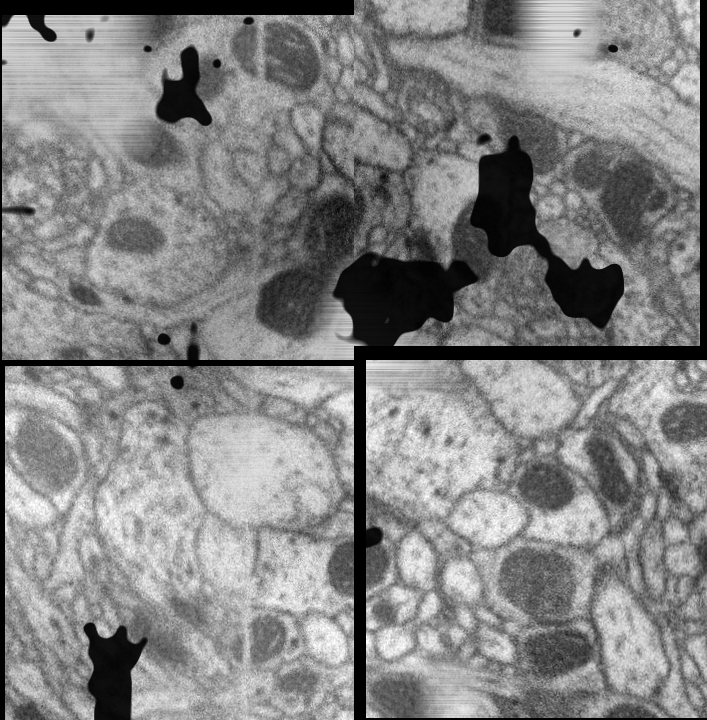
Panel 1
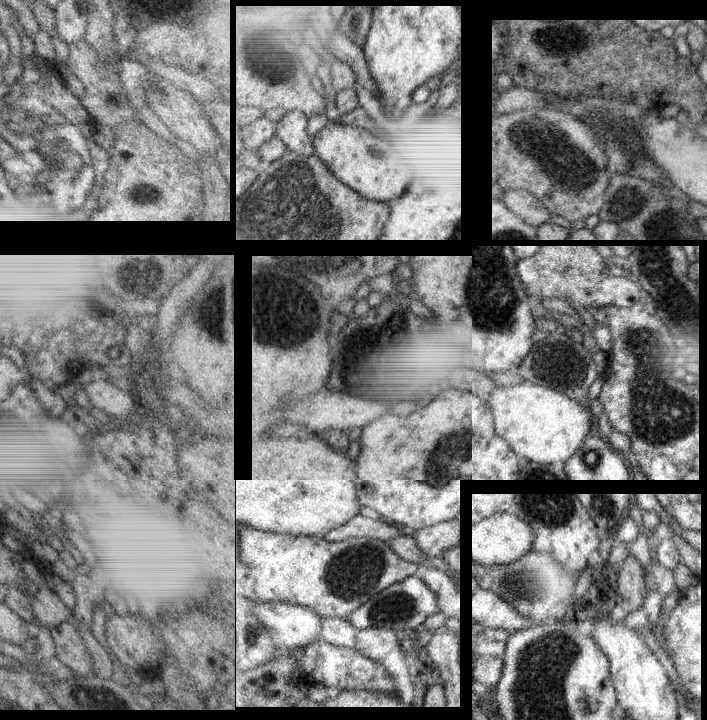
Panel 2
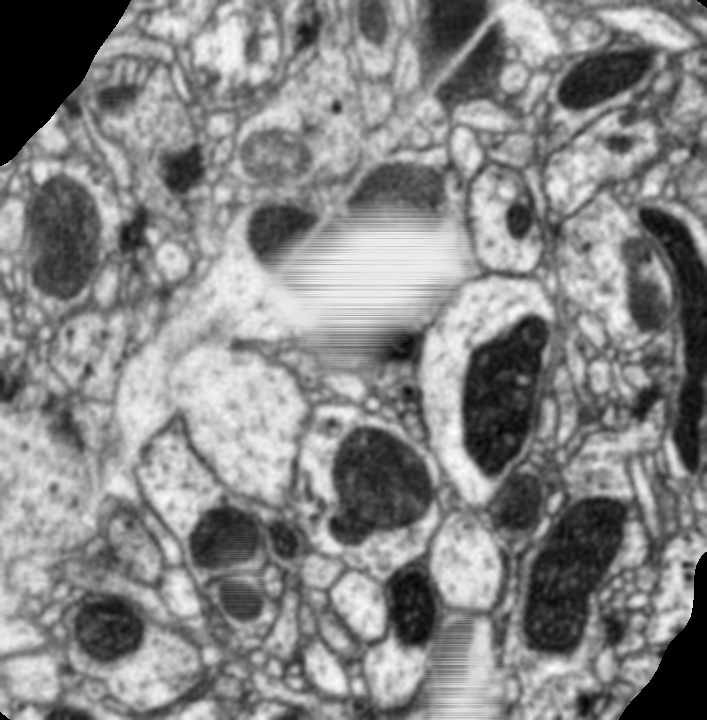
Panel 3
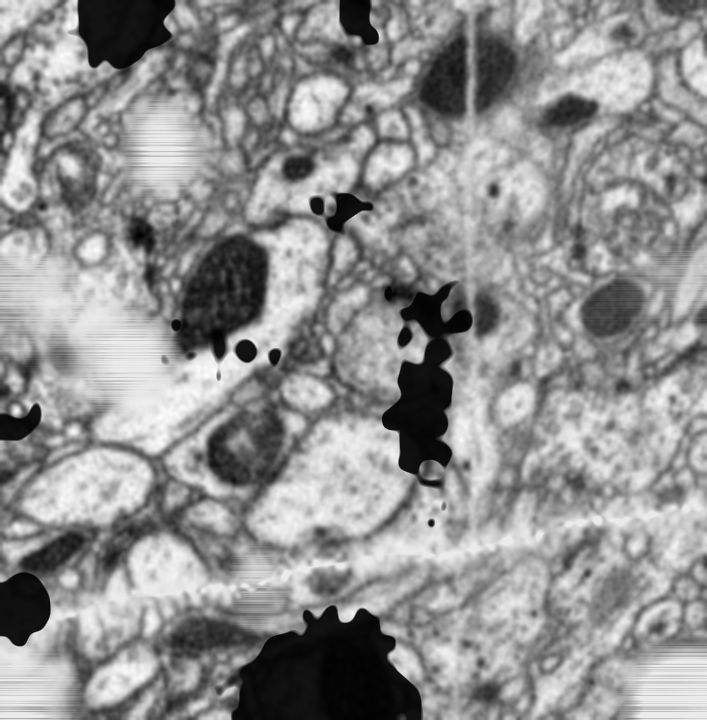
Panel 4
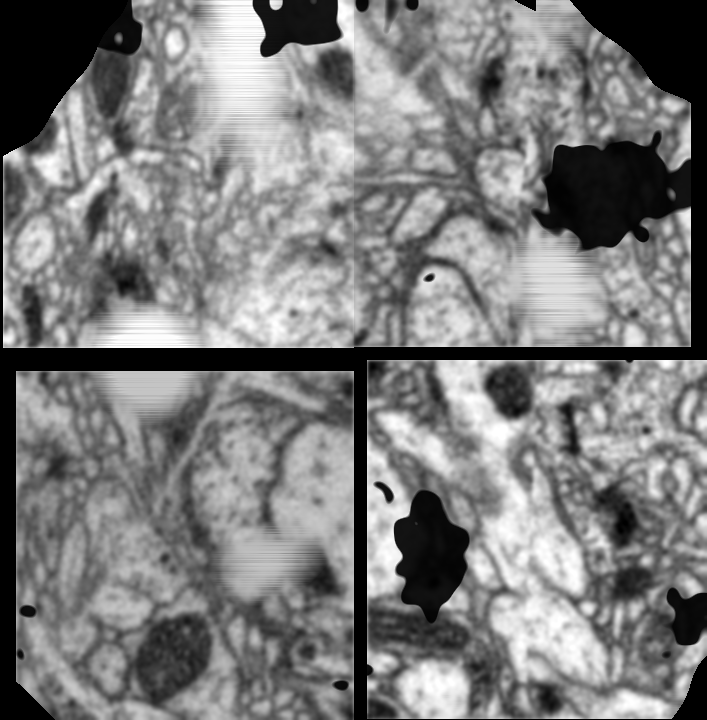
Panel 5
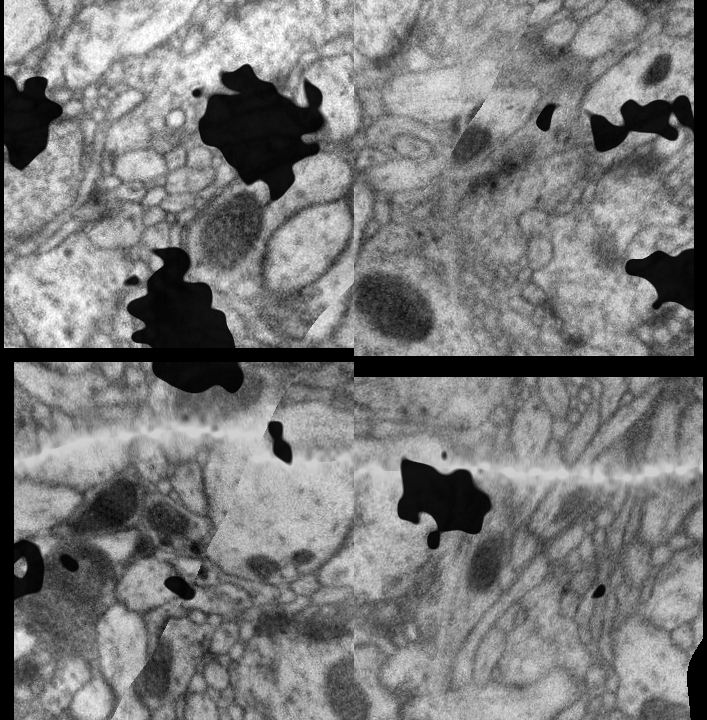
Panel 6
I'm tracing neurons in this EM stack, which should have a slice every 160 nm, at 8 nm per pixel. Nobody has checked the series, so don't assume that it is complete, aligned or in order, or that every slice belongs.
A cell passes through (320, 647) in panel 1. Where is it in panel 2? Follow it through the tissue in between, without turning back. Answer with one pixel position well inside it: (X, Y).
(293, 627)

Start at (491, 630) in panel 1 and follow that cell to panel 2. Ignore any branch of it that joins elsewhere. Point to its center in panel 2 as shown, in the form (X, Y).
(454, 603)

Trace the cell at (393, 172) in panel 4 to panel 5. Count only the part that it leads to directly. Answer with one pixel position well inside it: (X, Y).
(424, 215)

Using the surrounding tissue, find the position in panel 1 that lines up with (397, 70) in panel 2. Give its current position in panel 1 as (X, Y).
(395, 41)

